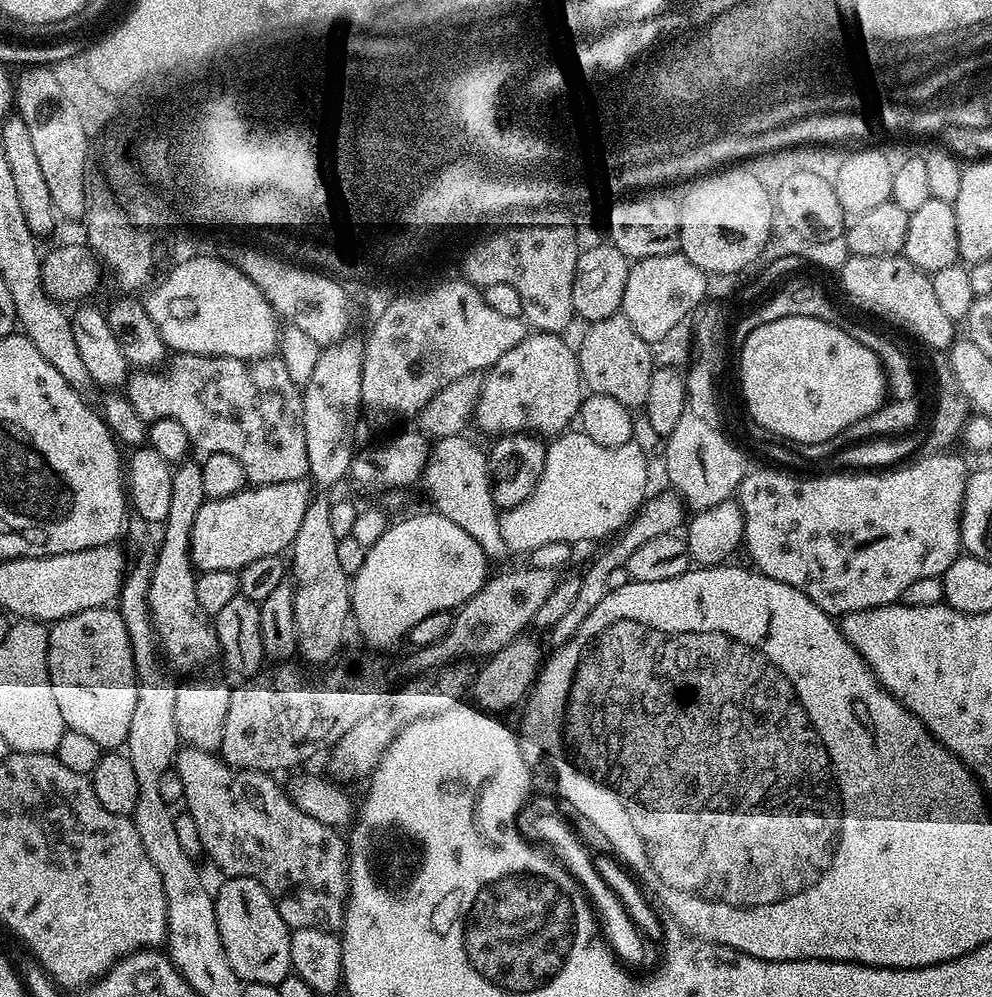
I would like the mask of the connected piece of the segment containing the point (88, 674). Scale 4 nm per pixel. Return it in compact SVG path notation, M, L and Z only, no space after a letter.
M115 607L82 610L64 620L55 621L48 629L48 668L55 701L62 710L65 729L86 734L102 750L116 750L127 741L134 706L138 702L136 667L132 657L132 643L126 622Z

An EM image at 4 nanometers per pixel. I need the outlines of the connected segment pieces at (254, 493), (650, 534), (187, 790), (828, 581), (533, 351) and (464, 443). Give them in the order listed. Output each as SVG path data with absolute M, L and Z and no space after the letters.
M304 477L290 482L257 485L230 498L205 501L191 530L193 565L203 572L239 571L257 558L277 556L292 545L303 515L314 499L314 484Z
M675 491L660 492L649 495L644 503L640 505L639 512L628 521L626 527L619 533L617 544L609 546L608 550L596 561L593 562L592 568L588 569L584 576L579 577L580 585L578 586L578 595L574 598L574 603L570 606L570 611L564 617L558 618L558 622L554 622L552 628L547 629L546 636L552 643L553 649L561 648L566 642L570 642L570 638L574 638L574 634L578 634L578 628L582 626L582 622L586 622L586 618L590 618L590 614L597 608L598 602L602 602L602 598L606 598L608 593L608 579L610 578L610 570L618 570L625 567L630 558L630 554L634 554L634 550L638 550L638 546L644 545L645 542L651 542L653 538L659 538L661 534L670 534L676 532L677 529L685 523L686 505Z
M181 747L176 753L174 761L174 771L178 774L178 778L182 778L182 790L184 798L183 807L188 807L188 812L192 815L192 824L196 827L196 836L200 839L200 844L204 847L204 852L224 871L225 877L229 876L245 876L246 878L254 878L258 882L262 882L262 886L266 886L266 890L278 906L278 914L282 914L282 918L291 929L300 927L318 927L329 930L336 930L344 923L344 908L348 905L348 893L350 885L348 882L348 853L349 845L346 843L339 831L330 826L326 826L322 822L318 822L318 818L310 818L310 814L302 814L302 810L298 810L291 799L287 796L283 787L276 785L277 777L266 772L242 772L234 770L231 766L224 763L219 755L203 752L202 749L191 747Z
M924 454L903 466L891 470L864 470L859 474L832 474L836 476L812 476L807 480L804 476L787 476L784 472L775 472L772 468L760 468L749 471L738 489L738 503L744 515L743 551L748 551L751 567L763 576L774 578L786 586L794 586L794 590L802 590L810 602L833 618L843 618L854 610L877 608L883 604L895 604L901 599L906 586L918 582L918 578L943 577L947 568L961 555L960 517L964 514L964 495L970 475L970 468L964 465L960 456L953 454Z
M535 330L529 331L522 342L518 342L518 346L514 346L514 350L506 350L506 354L502 354L502 358L498 358L498 362L493 364L491 368L487 369L486 377L484 379L484 386L482 394L478 400L476 407L476 414L474 417L475 427L480 427L482 431L489 432L492 438L499 438L502 436L510 436L514 432L527 432L529 434L539 434L544 438L552 438L557 434L563 433L569 427L568 424L572 419L574 421L580 415L581 401L582 401L582 381L580 378L580 362L577 353L570 345L564 341L563 335L554 332L537 332Z
M464 434L444 436L435 441L429 451L422 484L432 498L433 509L450 522L457 523L482 546L488 558L496 562L508 558L510 553L502 538L499 511L492 500L488 456L483 447L466 437Z

